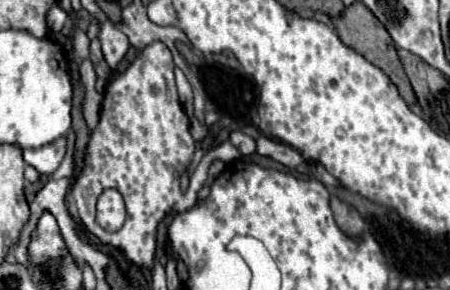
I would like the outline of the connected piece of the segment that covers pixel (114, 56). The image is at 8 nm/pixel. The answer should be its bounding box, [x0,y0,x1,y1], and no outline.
[99,19,129,69]

